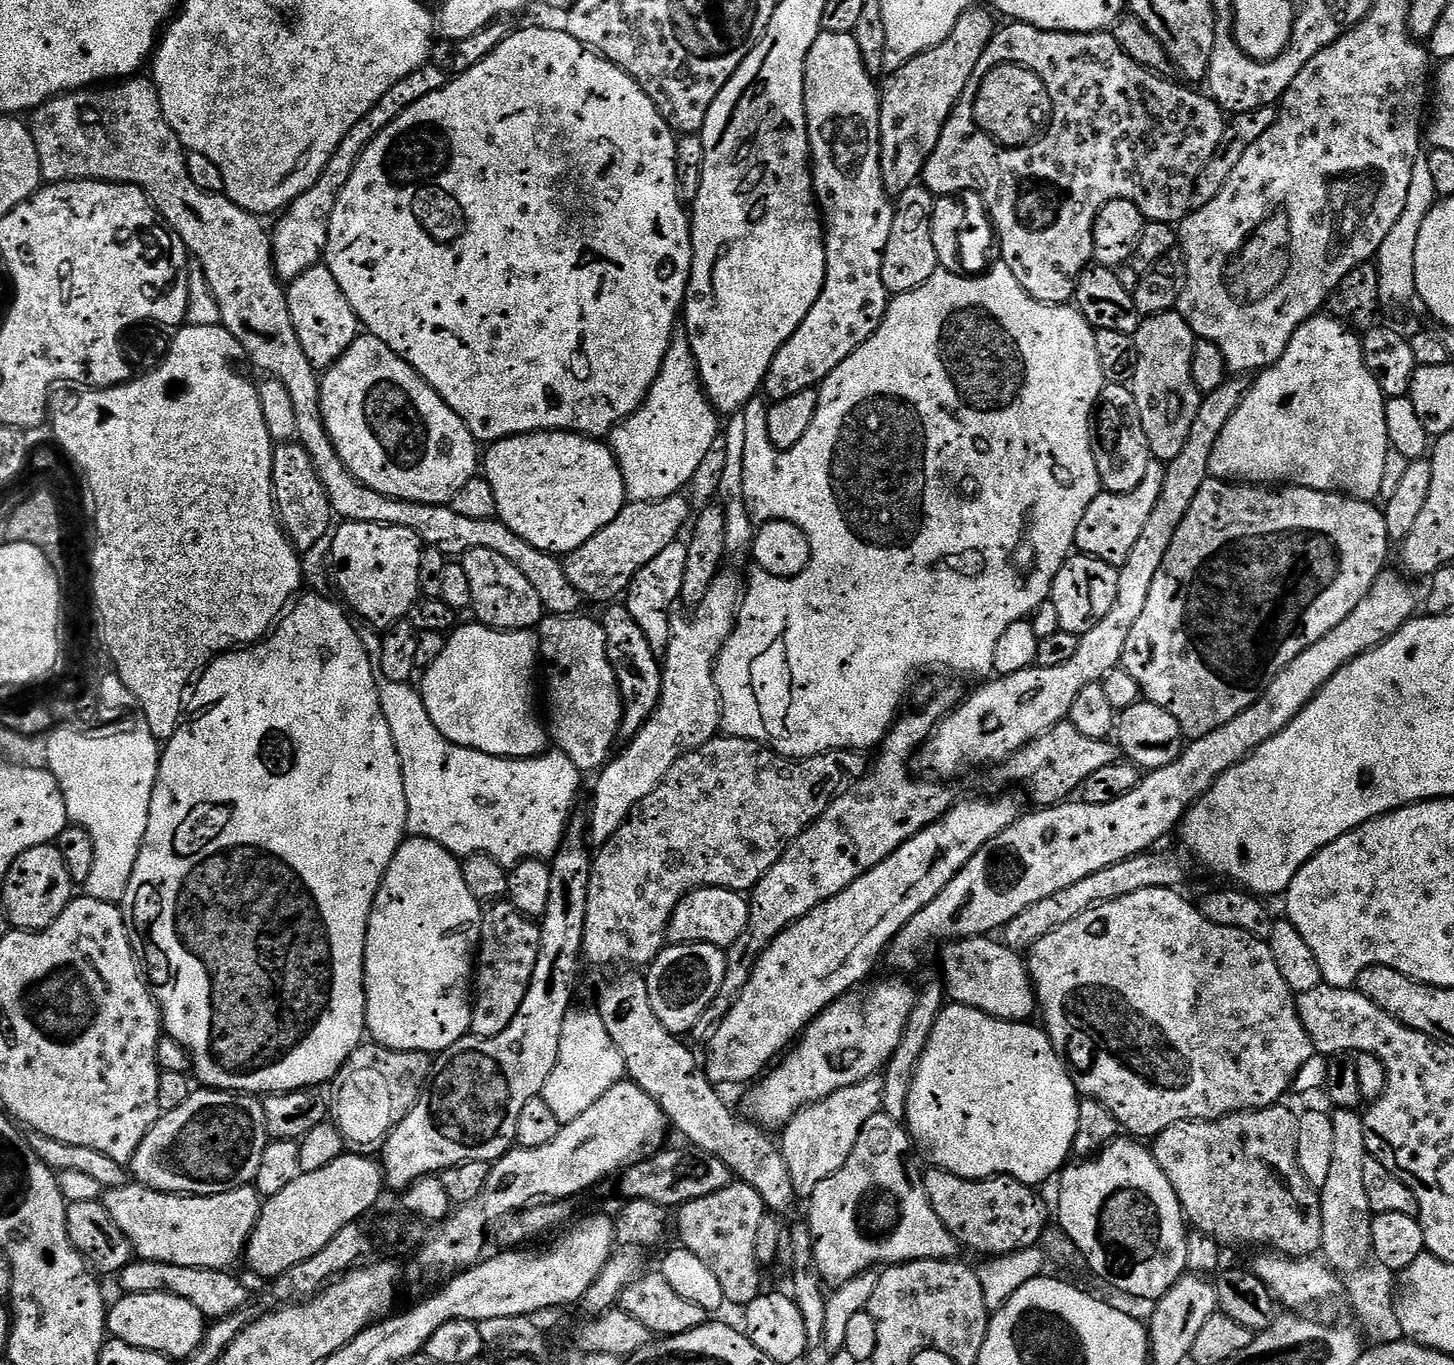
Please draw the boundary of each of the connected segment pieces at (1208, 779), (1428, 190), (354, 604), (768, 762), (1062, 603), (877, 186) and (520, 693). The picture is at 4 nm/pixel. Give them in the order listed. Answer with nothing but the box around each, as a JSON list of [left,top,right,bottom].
[[886,570,1417,974],[1374,154,1438,308],[330,520,425,630],[583,734,870,968],[1051,554,1118,637],[762,31,894,402],[418,622,550,760]]

